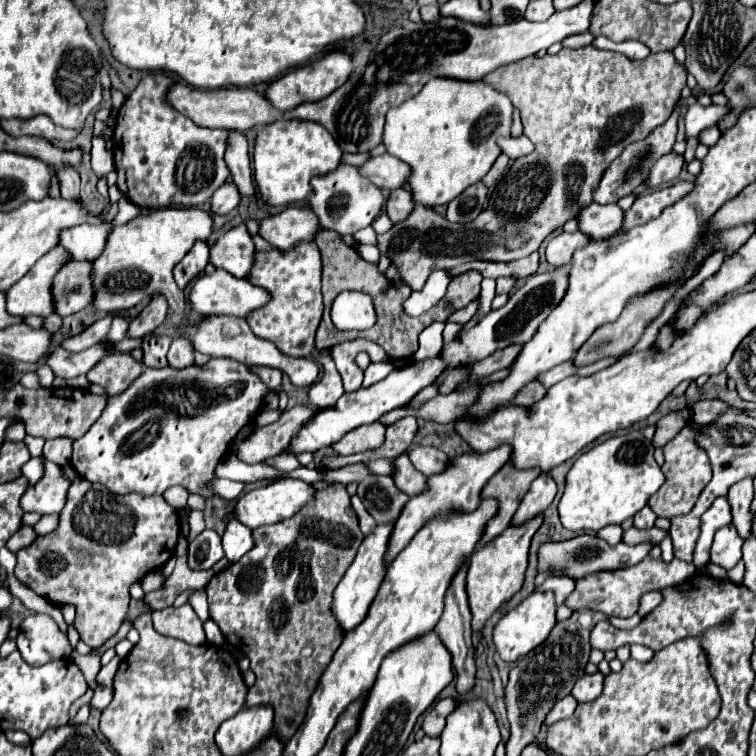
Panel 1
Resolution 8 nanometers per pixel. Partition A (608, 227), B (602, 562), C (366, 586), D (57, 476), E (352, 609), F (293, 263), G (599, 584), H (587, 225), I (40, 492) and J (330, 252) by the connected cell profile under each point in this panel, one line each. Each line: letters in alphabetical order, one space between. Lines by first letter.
A H
B
C E
D I
F
G
J

